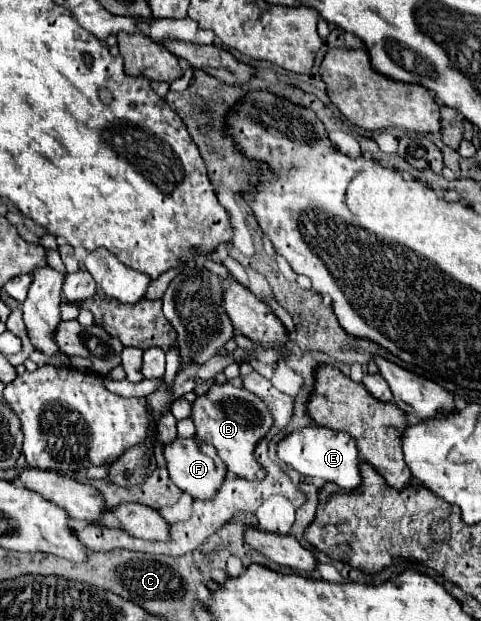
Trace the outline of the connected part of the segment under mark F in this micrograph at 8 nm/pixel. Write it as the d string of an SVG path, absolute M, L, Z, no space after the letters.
M177 437L171 443L163 445L163 457L167 461L167 471L169 471L169 479L185 493L189 493L195 499L209 499L213 497L213 493L219 489L219 485L225 479L225 465L223 461L217 457L213 445L199 441L195 437Z

